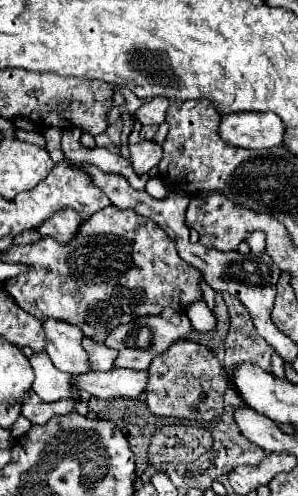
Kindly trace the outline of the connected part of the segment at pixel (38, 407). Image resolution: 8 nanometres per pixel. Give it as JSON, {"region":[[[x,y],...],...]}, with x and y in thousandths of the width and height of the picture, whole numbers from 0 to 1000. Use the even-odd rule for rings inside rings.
{"region":[[[97,786],[91,802],[77,802],[70,835],[77,835],[104,855],[151,855],[171,839],[225,835],[232,827],[245,827],[245,819],[252,819],[252,806],[151,810],[151,806],[138,806],[111,786]]]}

